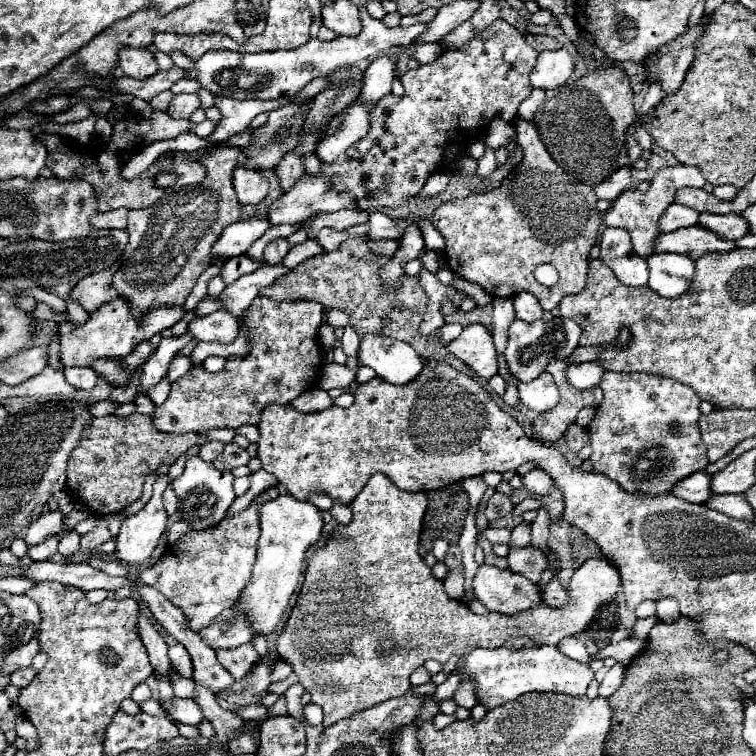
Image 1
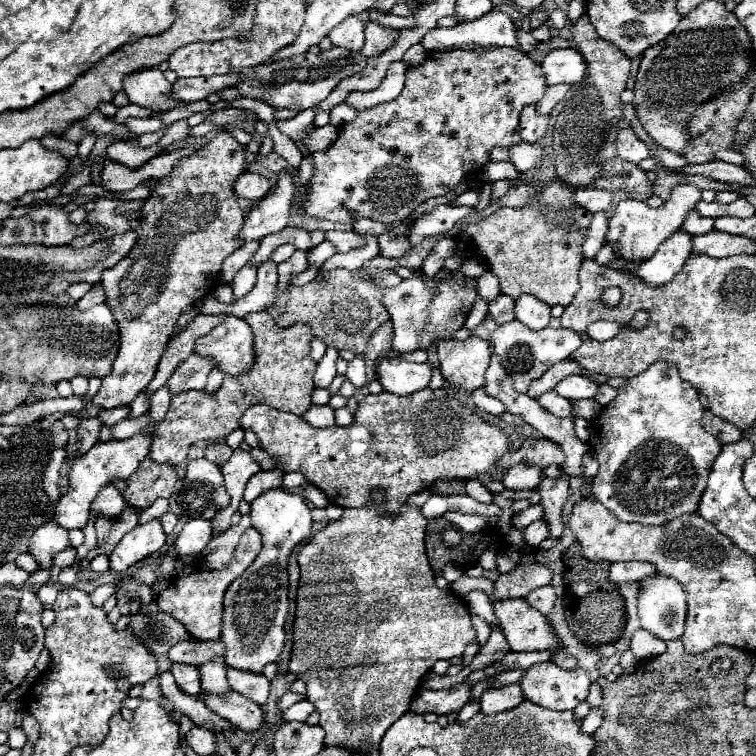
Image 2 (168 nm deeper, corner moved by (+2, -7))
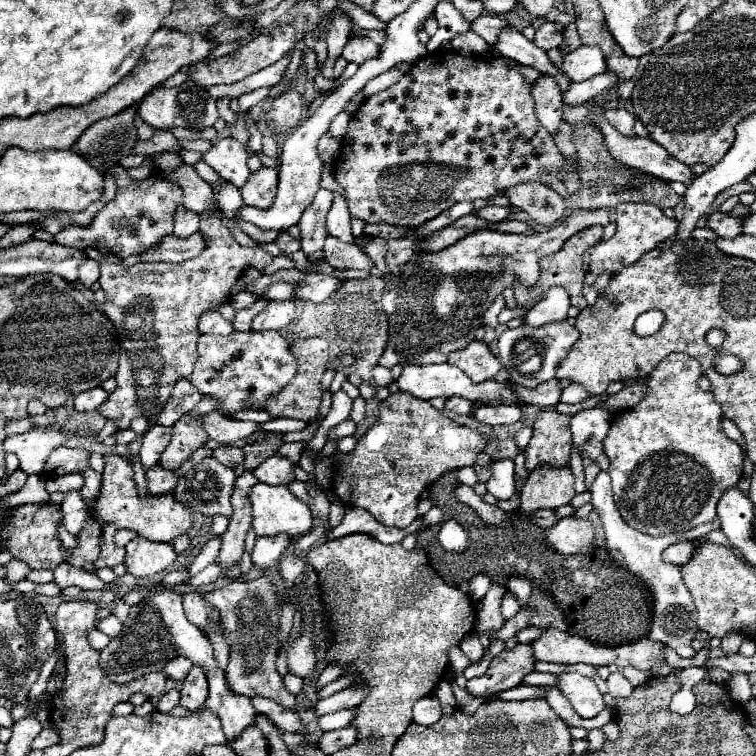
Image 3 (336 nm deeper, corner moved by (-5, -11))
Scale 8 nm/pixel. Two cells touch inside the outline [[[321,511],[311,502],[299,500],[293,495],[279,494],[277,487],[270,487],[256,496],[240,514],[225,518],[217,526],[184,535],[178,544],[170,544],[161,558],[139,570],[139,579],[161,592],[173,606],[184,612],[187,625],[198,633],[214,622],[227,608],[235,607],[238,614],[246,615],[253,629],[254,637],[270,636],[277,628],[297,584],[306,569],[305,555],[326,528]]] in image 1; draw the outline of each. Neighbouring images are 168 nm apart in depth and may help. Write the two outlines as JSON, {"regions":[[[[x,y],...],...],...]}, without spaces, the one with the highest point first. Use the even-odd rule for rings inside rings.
{"regions":[[[[270,487],[264,493],[256,496],[254,501],[240,514],[236,514],[236,516],[231,518],[225,518],[212,528],[193,531],[193,533],[188,535],[185,534],[183,539],[178,541],[178,544],[167,546],[161,558],[155,561],[154,564],[141,568],[138,580],[143,582],[143,584],[157,588],[157,591],[167,597],[173,606],[182,610],[189,628],[192,628],[193,632],[198,633],[214,622],[224,610],[235,607],[242,588],[245,588],[250,580],[253,566],[256,562],[258,539],[260,537],[259,507],[268,500],[276,498],[278,494],[279,490],[277,487]]],[[[278,494],[276,498],[268,500],[259,507],[260,537],[258,539],[258,548],[256,552],[256,562],[253,571],[245,588],[242,588],[241,594],[236,600],[235,608],[240,615],[246,615],[253,629],[254,637],[270,636],[277,628],[277,623],[281,620],[284,612],[289,606],[289,601],[294,595],[297,584],[302,580],[306,569],[307,556],[305,555],[317,540],[324,535],[321,528],[326,528],[321,511],[311,502],[299,500],[293,495]]]]}

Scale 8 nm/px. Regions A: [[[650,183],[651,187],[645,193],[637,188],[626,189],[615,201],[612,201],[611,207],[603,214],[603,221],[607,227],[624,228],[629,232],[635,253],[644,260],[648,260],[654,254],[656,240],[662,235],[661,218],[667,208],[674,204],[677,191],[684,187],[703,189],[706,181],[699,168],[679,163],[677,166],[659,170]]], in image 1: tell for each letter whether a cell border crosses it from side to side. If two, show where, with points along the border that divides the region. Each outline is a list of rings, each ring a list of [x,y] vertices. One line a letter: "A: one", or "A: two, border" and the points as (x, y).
A: one

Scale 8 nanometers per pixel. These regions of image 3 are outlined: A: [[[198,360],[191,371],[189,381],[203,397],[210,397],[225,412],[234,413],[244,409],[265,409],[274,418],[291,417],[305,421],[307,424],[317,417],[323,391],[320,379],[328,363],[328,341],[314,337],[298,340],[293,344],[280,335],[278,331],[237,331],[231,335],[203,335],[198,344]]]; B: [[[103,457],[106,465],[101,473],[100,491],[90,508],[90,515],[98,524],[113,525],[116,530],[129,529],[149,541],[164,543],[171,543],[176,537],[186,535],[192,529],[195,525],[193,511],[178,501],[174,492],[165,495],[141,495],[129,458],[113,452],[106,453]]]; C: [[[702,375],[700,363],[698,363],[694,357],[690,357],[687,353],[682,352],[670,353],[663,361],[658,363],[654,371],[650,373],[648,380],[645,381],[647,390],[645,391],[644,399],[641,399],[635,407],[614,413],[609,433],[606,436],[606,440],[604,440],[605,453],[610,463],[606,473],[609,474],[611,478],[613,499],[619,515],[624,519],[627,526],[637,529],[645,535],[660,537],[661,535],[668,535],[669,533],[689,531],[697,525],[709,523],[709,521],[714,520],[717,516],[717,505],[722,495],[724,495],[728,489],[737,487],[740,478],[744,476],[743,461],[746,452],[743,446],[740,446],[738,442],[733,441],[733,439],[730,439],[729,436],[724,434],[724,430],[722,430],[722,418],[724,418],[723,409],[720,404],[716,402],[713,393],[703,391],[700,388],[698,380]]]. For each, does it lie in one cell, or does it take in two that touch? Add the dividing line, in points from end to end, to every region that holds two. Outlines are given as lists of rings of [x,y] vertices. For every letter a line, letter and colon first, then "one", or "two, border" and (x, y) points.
A: two, border (290, 344), (289, 347), (296, 359), (294, 378), (265, 403), (265, 408)
B: one
C: one

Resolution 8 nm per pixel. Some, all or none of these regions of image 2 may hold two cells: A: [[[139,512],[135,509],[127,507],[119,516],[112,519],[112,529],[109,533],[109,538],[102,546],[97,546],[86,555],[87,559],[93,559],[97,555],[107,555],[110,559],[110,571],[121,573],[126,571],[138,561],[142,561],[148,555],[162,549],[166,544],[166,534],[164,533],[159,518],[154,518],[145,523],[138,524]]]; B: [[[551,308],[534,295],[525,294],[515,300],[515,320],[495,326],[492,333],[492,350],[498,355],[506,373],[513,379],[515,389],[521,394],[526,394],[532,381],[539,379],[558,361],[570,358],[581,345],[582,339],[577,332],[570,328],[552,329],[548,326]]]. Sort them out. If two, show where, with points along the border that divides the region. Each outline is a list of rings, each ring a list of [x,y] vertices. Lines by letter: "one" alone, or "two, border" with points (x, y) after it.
A: two, border (137, 523), (118, 541), (109, 555)
B: two, border (515, 320), (519, 320), (531, 329), (540, 329), (547, 326)

